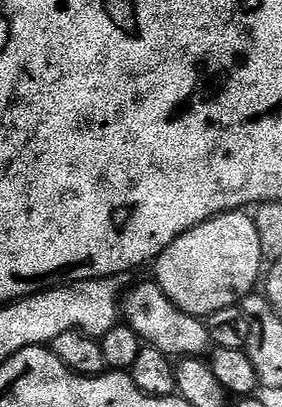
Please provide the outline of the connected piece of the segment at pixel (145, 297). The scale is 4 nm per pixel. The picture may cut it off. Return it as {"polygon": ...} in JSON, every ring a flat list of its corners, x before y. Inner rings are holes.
{"polygon":[[148,279,137,289,132,289,122,297,122,321,140,336,145,346,162,351,173,359,185,357,203,358,209,352,208,326,203,320,182,312,177,305,170,303,168,296,155,280]]}

